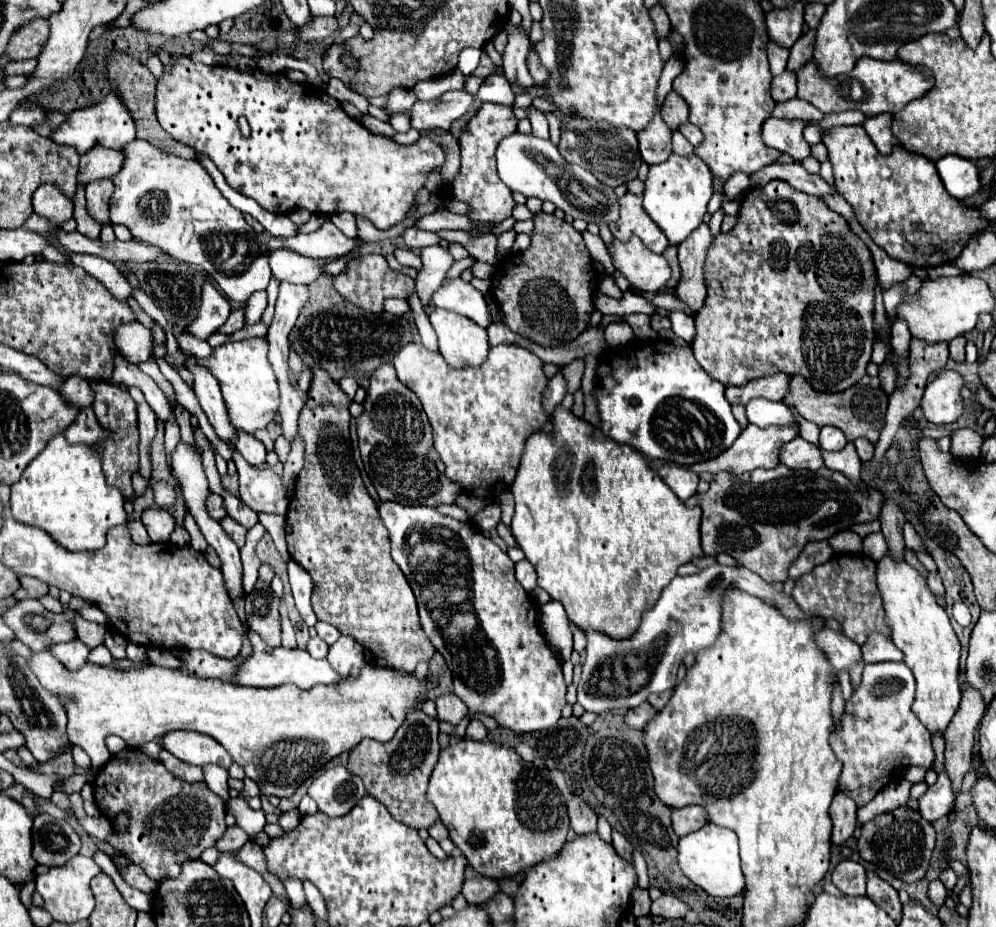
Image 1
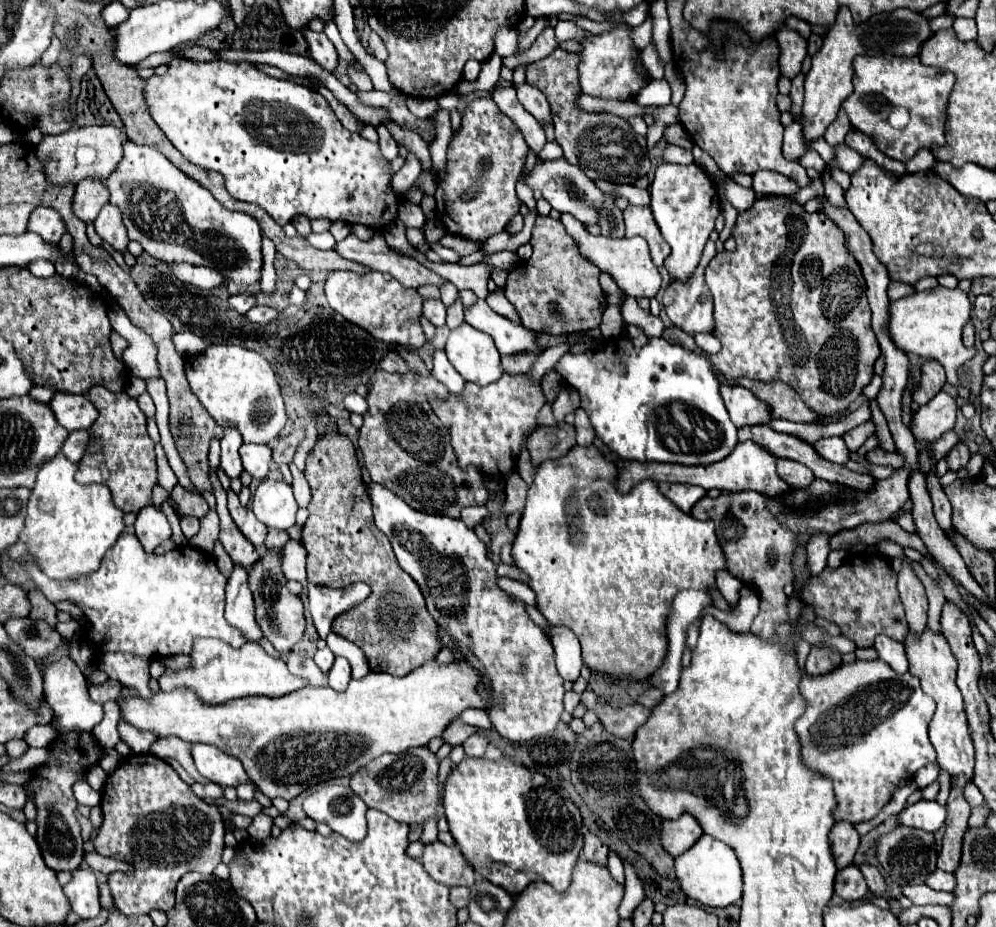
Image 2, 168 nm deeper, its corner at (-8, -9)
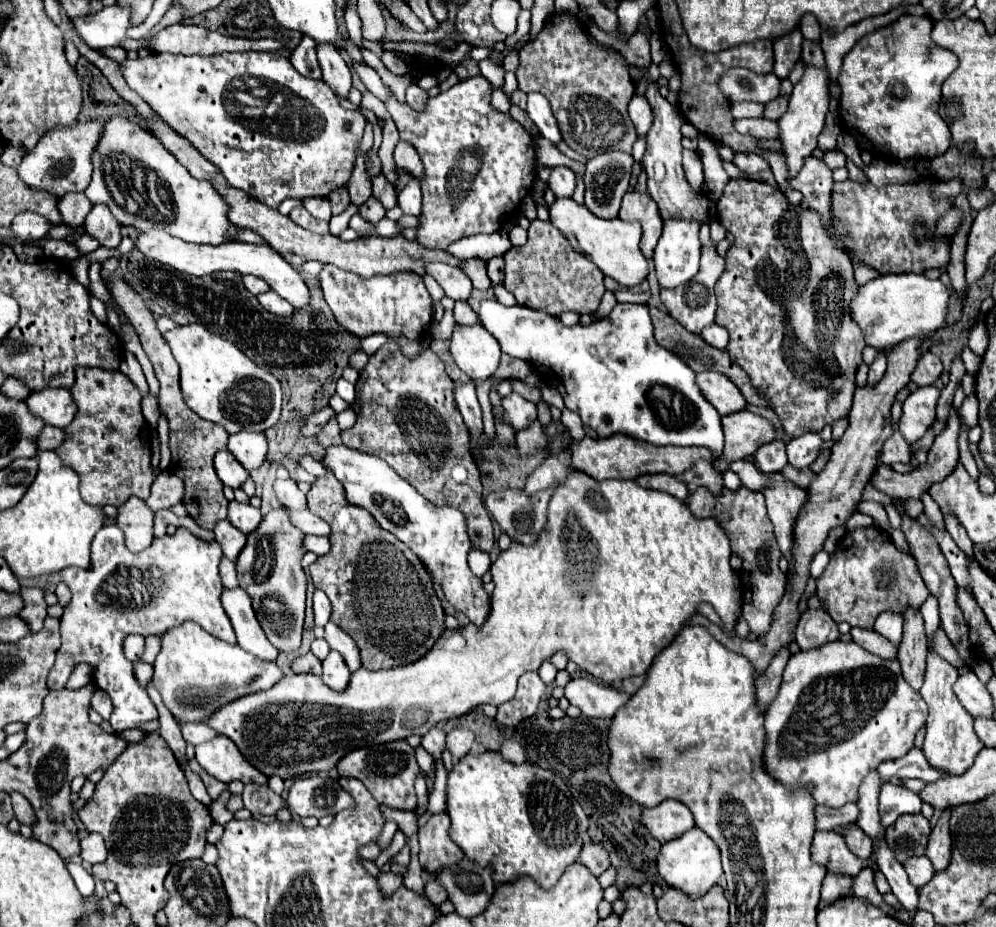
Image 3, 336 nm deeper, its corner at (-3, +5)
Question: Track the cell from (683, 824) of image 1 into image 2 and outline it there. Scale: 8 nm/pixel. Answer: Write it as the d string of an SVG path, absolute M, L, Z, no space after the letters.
M683 814L677 820L663 820L663 830L661 830L663 848L675 858L683 854L687 848L691 848L701 834L703 828L691 814Z

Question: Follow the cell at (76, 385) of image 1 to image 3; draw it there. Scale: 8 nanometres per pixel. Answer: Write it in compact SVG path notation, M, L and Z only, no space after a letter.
M46 388L32 392L26 404L34 416L40 416L42 422L56 428L66 428L76 416L76 404L66 388Z

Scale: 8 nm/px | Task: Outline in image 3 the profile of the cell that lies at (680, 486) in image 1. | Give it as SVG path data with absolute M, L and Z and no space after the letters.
M644 474L644 476L636 478L636 484L642 486L642 488L666 492L666 494L678 498L678 500L684 500L686 494L688 494L686 484L676 480L672 474Z

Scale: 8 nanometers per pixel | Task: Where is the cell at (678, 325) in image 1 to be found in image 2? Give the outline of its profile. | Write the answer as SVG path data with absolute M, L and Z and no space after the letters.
M695 334L693 340L695 340L695 344L697 344L703 352L707 352L707 354L715 354L715 352L719 352L719 348L721 348L719 340L717 340L713 334Z

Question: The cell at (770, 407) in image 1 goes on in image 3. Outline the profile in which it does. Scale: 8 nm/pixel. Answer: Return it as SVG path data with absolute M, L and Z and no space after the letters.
M880 352L880 354L876 356L876 360L870 364L870 374L868 374L870 384L876 384L876 382L884 376L884 370L886 370L886 354Z

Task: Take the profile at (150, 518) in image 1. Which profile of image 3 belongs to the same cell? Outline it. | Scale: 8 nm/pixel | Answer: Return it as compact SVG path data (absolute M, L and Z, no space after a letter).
M136 496L126 500L126 504L118 508L116 524L118 528L122 528L126 548L130 548L130 552L140 552L152 542L154 538L152 522L154 522L154 512L146 506L144 500Z

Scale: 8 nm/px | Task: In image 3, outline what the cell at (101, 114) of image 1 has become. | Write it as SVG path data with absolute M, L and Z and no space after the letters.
M76 122L74 126L50 130L36 144L36 148L22 158L20 166L16 168L18 176L28 188L50 192L56 198L62 198L68 192L82 192L90 184L92 174L90 156L98 144L102 128L104 124L100 122Z

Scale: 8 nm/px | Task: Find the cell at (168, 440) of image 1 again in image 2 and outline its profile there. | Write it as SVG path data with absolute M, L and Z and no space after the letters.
M179 484L173 488L171 492L171 500L175 506L175 512L179 516L195 516L195 518L203 518L207 516L207 512L211 510L209 504L203 500L203 496L195 496L187 490L183 490Z

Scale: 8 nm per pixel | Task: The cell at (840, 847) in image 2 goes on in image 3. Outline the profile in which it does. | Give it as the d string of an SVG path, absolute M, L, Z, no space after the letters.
M816 832L812 842L812 860L822 864L828 872L856 876L862 868L870 866L870 860L858 860L846 846L838 832Z

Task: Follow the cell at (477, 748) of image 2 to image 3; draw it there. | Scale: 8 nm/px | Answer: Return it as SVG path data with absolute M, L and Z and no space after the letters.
M456 728L446 736L446 748L452 754L452 760L458 762L462 756L468 754L470 746L474 742L474 732L466 730L466 728Z

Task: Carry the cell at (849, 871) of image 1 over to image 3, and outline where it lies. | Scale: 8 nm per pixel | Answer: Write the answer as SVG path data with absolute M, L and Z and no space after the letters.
M826 874L824 884L822 884L822 896L820 896L820 900L834 902L834 900L846 896L848 890L850 890L850 886L852 886L852 878L842 876L842 874Z

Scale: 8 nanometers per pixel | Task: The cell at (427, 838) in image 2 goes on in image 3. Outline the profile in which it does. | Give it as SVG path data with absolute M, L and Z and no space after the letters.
M380 872L378 874L378 884L380 884L382 896L390 898L402 886L402 880L400 880L400 876L396 876L392 872Z

